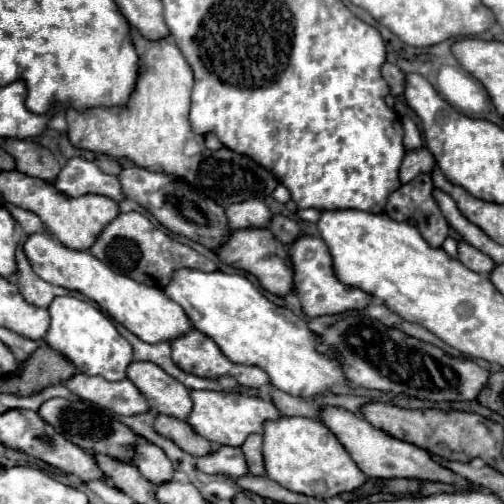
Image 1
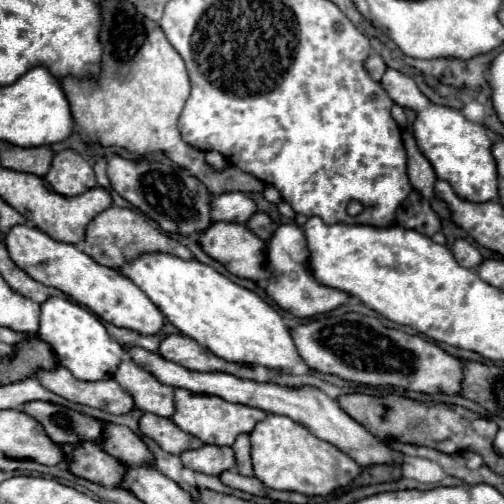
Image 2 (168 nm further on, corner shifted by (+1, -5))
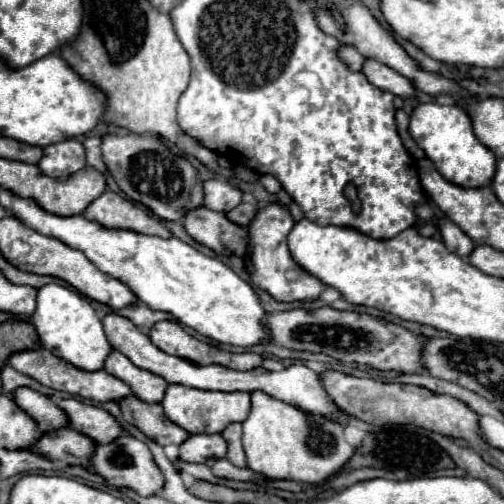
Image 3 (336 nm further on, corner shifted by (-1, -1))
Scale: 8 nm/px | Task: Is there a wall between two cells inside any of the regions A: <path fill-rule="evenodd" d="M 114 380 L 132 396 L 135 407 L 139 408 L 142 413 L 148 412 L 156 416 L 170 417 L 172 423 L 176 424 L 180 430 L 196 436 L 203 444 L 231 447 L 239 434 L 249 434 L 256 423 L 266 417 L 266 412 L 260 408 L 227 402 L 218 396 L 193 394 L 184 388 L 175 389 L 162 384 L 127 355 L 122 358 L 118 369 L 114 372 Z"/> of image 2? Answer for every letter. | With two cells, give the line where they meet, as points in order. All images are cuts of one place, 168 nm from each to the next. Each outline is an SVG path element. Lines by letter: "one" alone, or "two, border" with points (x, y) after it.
A: two, border (174, 388), (174, 409), (171, 416)

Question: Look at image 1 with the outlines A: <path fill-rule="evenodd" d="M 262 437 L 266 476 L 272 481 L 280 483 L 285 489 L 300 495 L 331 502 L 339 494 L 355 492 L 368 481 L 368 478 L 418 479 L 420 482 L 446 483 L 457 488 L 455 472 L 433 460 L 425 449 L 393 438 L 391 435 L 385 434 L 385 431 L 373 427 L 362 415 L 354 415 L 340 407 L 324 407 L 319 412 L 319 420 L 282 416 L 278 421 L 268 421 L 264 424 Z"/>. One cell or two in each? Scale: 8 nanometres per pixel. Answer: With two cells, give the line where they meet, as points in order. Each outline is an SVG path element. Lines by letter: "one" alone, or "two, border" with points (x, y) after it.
A: two, border (318, 420), (332, 432), (356, 466), (368, 477)

